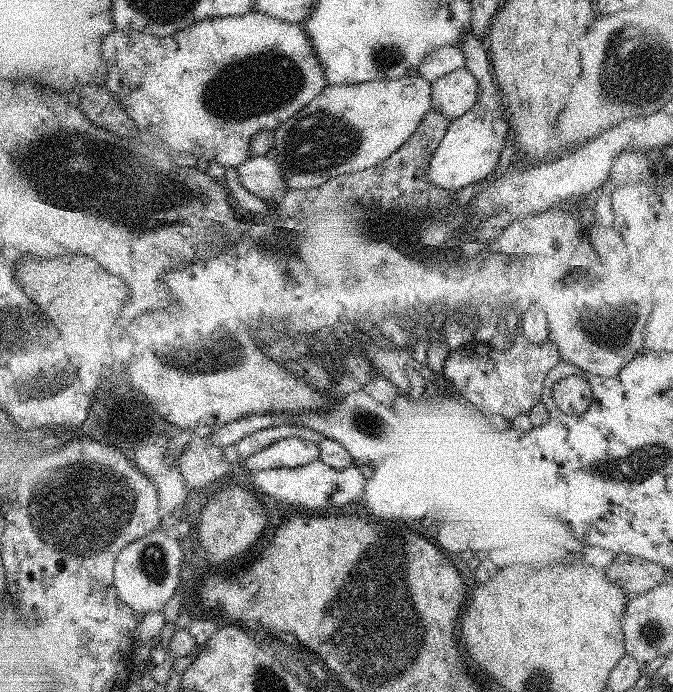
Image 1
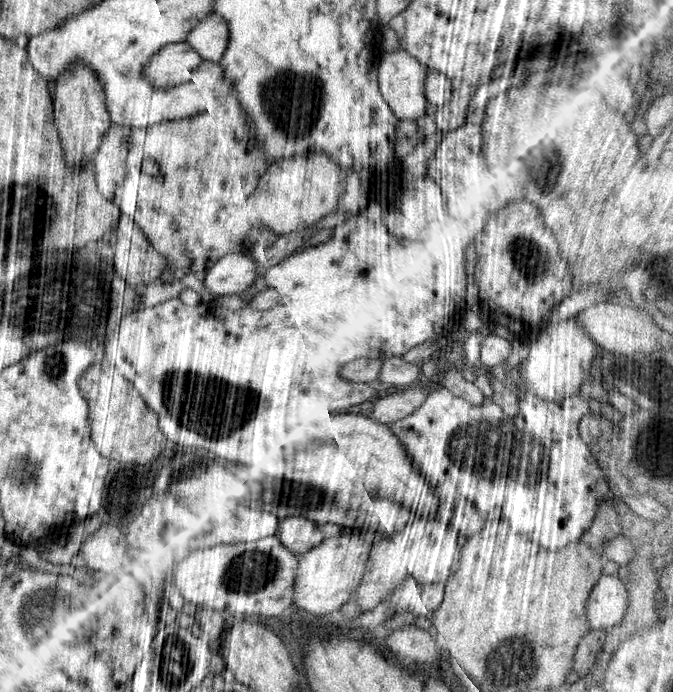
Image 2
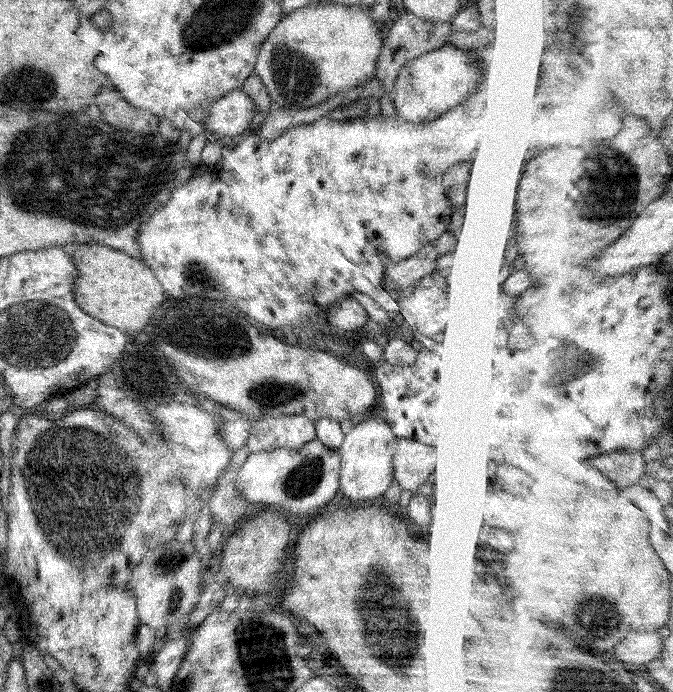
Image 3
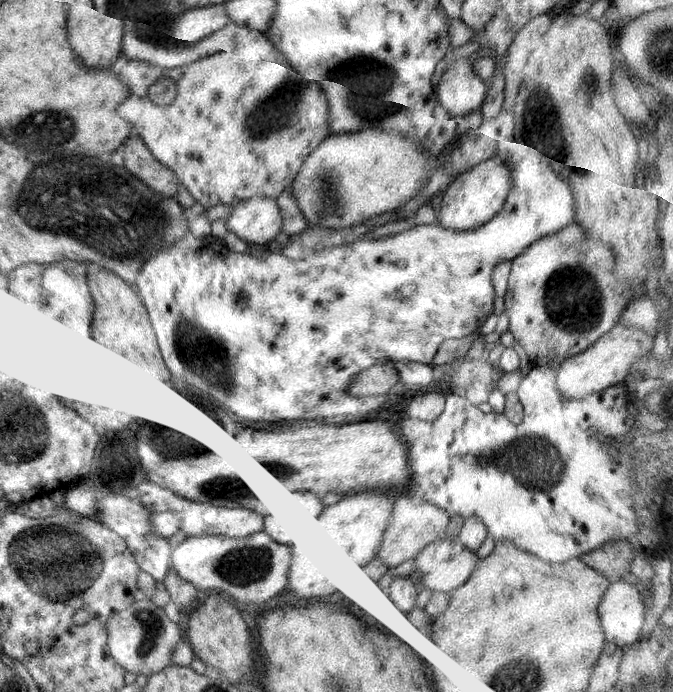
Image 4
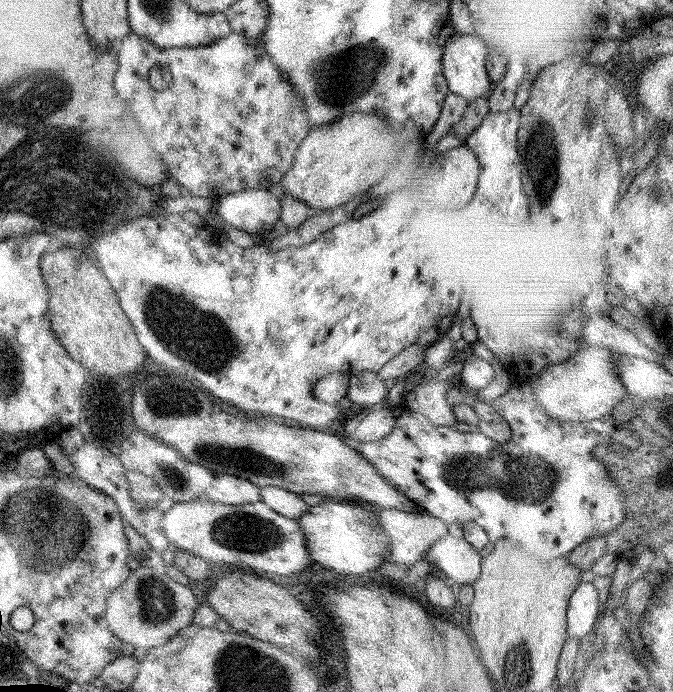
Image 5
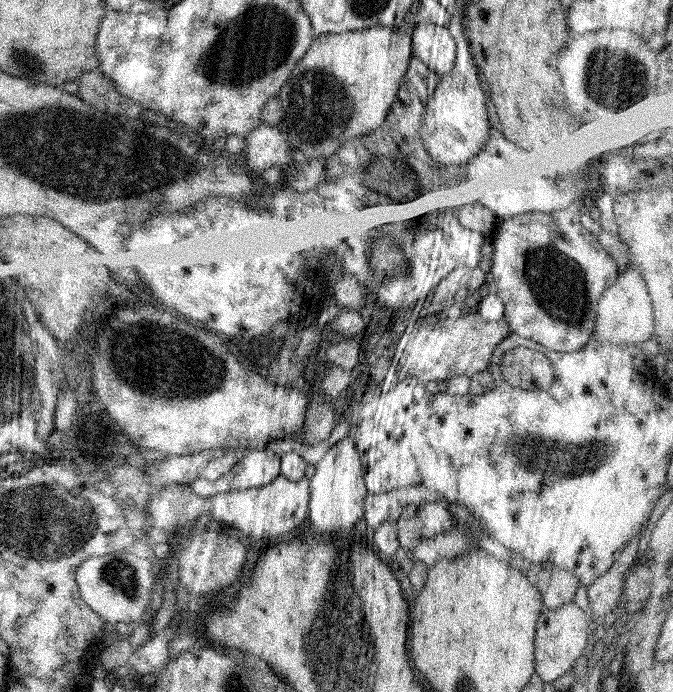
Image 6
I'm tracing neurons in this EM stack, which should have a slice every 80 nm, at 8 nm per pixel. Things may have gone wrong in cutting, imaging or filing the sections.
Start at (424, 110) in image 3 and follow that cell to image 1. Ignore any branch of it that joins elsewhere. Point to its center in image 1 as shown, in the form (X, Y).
(469, 150)

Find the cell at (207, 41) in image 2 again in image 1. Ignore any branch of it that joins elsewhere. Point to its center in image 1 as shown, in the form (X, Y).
(292, 3)

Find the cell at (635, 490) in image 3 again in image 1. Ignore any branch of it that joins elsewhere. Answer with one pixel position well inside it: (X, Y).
(653, 622)

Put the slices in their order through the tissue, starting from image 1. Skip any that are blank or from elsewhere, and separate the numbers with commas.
1, 6, 3, 4, 5, 2

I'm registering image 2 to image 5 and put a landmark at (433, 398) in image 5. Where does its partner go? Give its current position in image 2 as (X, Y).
(459, 374)

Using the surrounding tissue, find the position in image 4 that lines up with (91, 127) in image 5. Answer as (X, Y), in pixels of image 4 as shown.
(100, 156)

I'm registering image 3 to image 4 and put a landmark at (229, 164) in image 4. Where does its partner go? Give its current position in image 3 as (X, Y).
(184, 73)

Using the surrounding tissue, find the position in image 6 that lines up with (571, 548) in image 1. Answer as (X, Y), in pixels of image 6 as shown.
(496, 548)

